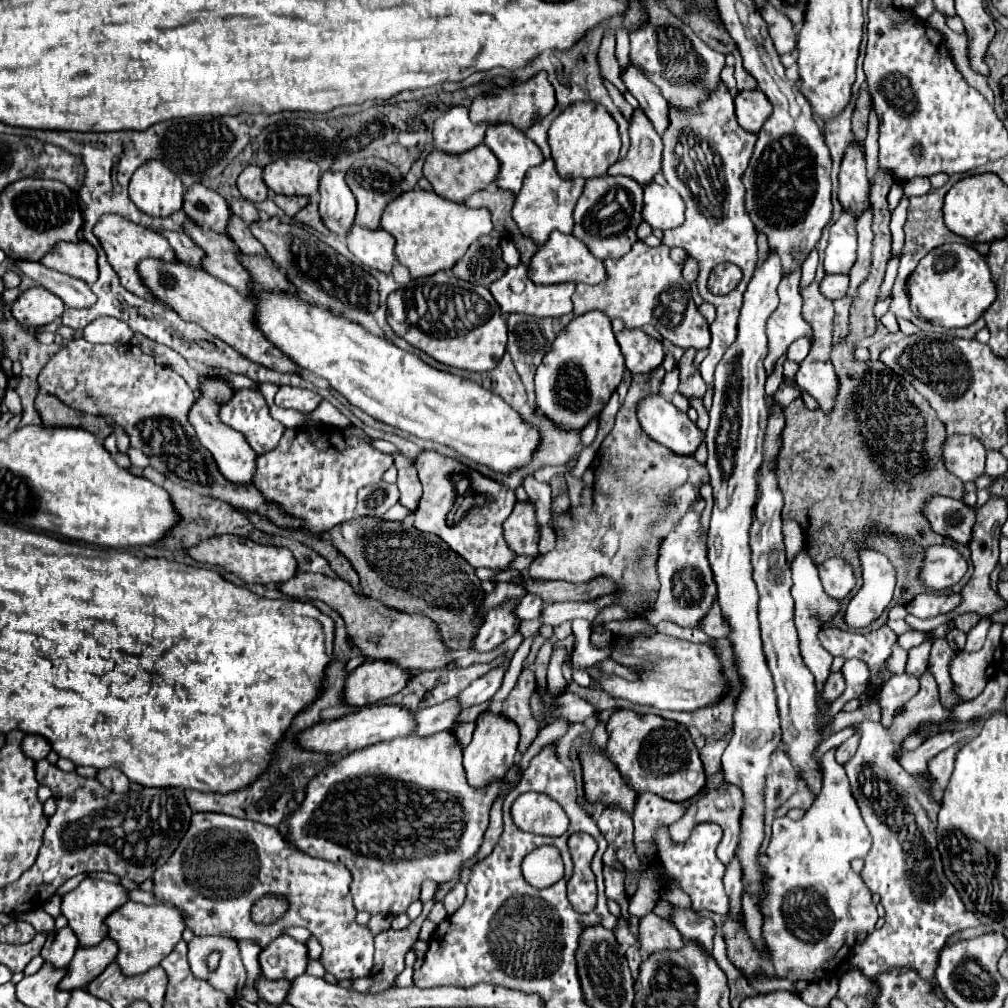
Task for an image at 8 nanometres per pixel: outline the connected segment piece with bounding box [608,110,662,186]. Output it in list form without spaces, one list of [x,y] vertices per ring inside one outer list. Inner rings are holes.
[[[636,110],[630,122],[630,150],[624,160],[610,166],[610,176],[628,176],[642,186],[650,184],[662,170],[662,138],[652,128],[642,110]]]

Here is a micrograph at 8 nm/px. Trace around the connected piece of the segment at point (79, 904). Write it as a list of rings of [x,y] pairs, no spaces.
[[[88,876],[80,882],[78,888],[74,888],[72,892],[68,892],[62,898],[62,914],[68,918],[68,926],[78,936],[80,946],[94,946],[108,936],[108,930],[106,930],[106,924],[104,924],[106,916],[110,912],[114,912],[118,906],[126,904],[128,900],[130,900],[130,894],[122,884],[112,884],[112,882],[96,880],[96,878]]]

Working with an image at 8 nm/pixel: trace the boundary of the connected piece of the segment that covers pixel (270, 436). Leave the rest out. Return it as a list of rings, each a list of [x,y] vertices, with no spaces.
[[[238,390],[234,398],[222,406],[220,420],[240,430],[254,452],[270,452],[282,438],[284,426],[270,418],[264,396],[256,390]]]

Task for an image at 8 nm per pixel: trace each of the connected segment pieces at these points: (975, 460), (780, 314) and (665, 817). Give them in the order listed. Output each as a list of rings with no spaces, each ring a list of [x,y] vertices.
[[[950,436],[944,446],[946,468],[964,484],[976,482],[984,474],[986,450],[972,436]]]
[[[800,270],[782,278],[778,286],[780,304],[768,318],[768,356],[764,360],[766,372],[774,370],[776,360],[786,352],[786,348],[798,338],[812,338],[810,326],[802,318],[802,296],[800,296]]]
[[[642,792],[636,798],[634,806],[634,844],[636,844],[636,854],[640,856],[642,862],[648,860],[652,854],[652,844],[650,838],[658,826],[670,826],[672,822],[680,820],[688,806],[694,802],[692,798],[688,804],[676,804],[670,800],[664,800],[660,796],[654,796],[650,792]]]

